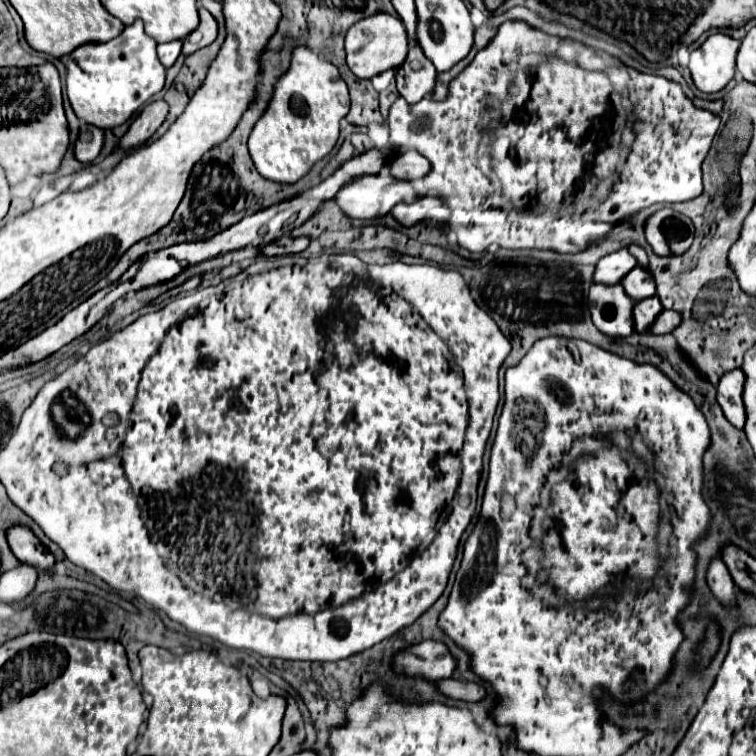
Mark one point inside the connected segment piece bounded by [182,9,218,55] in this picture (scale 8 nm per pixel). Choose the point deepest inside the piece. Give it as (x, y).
(206, 33)

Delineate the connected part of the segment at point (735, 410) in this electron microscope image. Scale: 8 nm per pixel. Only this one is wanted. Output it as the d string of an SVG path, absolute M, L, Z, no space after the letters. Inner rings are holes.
M732 369L718 383L718 403L726 415L726 419L736 427L744 429L746 409L742 405L742 385L746 383L746 375L742 369Z

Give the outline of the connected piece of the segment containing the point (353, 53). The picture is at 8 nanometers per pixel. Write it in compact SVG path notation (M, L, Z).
M374 13L354 23L346 33L344 45L346 45L346 63L350 71L360 79L370 79L386 69L394 69L402 65L408 53L408 37L404 25L398 17L388 13L378 13L378 15Z

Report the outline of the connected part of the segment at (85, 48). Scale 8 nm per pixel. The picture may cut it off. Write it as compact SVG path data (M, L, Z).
M134 21L132 25L126 25L118 37L106 43L86 43L74 49L68 55L66 93L78 119L96 125L100 129L114 129L124 121L128 121L152 95L156 95L164 87L164 77L166 77L166 69L156 57L156 45L158 43L144 33L142 21Z

